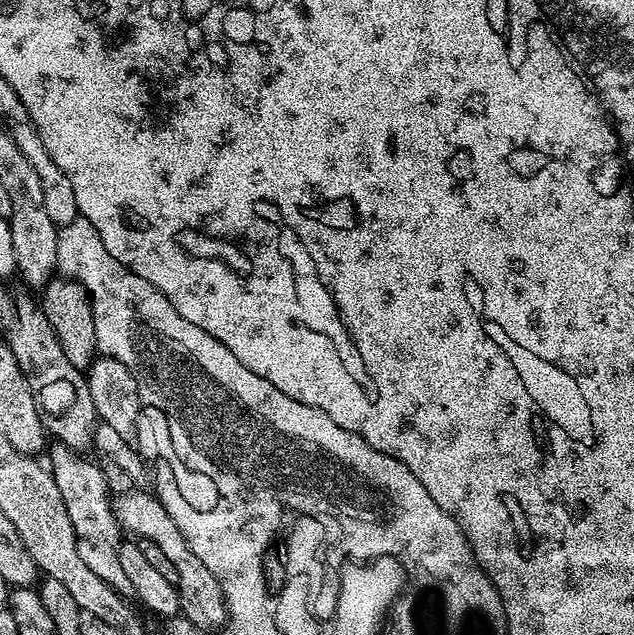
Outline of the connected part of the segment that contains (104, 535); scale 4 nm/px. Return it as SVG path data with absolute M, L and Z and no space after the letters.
M55 442L50 450L49 469L57 488L61 490L61 500L65 502L65 512L73 526L77 556L81 556L90 571L107 582L120 596L130 595L131 585L119 559L119 521L115 518L113 498L105 484L102 469L83 458L87 456L80 451L69 449L63 442Z

